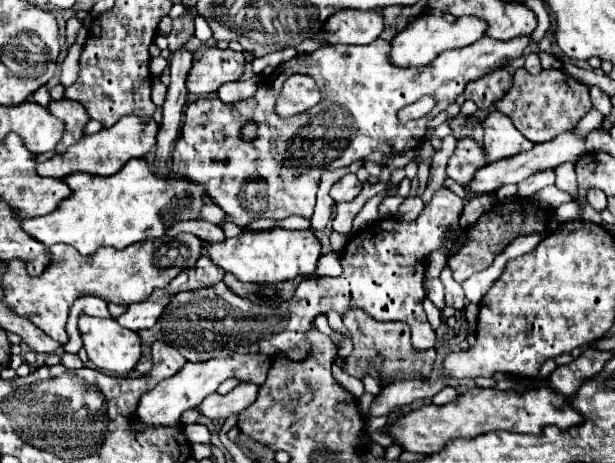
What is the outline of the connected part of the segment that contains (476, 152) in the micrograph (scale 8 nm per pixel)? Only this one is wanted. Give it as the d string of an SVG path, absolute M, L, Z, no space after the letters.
M464 137L458 141L454 155L448 161L446 173L460 185L468 185L476 171L482 169L488 161L484 161L484 147L472 137Z

